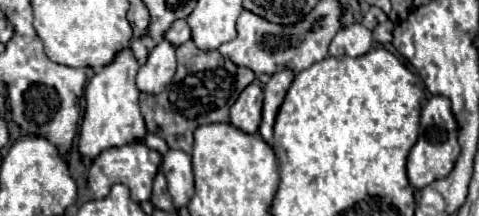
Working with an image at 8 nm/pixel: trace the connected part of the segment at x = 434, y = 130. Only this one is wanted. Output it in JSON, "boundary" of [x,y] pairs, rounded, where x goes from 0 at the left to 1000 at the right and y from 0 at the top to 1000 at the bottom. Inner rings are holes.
{"boundary":[[[904,444],[879,509],[875,648],[850,722],[850,824],[866,880],[883,880],[887,861],[896,861],[896,843],[916,833],[946,787],[950,741],[962,704],[958,657],[954,657],[954,611],[958,611],[958,574],[946,546],[942,472],[925,444]]]}

